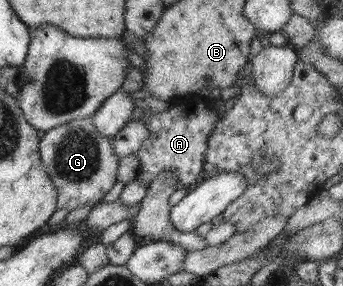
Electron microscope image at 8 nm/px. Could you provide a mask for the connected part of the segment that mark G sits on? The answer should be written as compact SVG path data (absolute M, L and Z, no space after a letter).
M90 118L74 119L70 123L45 131L38 147L38 155L58 192L58 210L67 208L70 212L85 203L102 201L116 183L120 160L112 149L112 139L104 138L104 135L94 129Z

